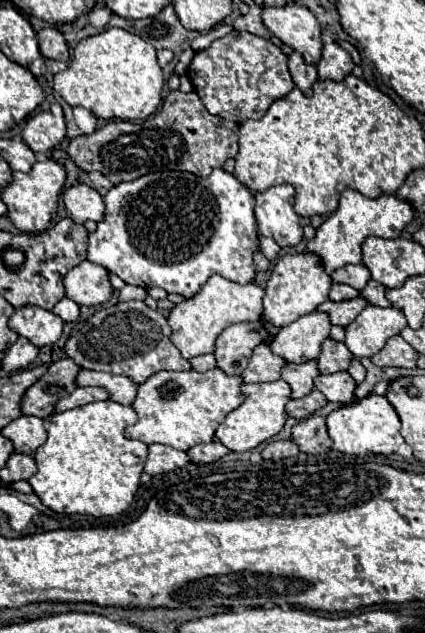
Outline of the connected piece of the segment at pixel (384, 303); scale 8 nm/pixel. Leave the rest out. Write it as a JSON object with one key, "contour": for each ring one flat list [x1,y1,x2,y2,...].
{"contour":[[369,281,363,289,361,289,361,297,369,303,369,305,377,305,377,307,389,307,391,303,385,299,385,287,377,281]]}

